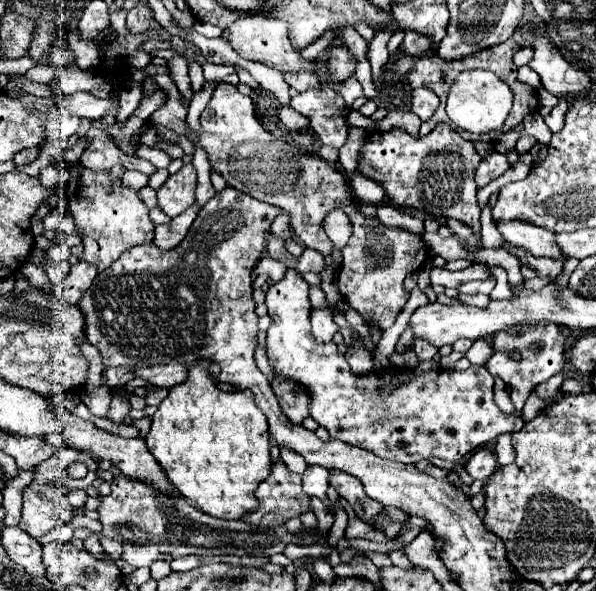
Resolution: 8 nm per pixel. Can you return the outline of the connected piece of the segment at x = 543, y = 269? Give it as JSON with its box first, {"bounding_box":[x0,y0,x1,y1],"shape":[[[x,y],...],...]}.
{"bounding_box":[500,241,564,279],"shape":[[[502,241],[500,245],[502,249],[506,249],[508,253],[512,253],[520,263],[528,265],[530,269],[536,271],[536,277],[550,277],[550,279],[556,279],[562,275],[562,269],[564,269],[564,259],[548,259],[548,257],[534,257],[530,255],[528,251],[522,251],[518,247],[514,247],[512,243],[508,241]]]}

